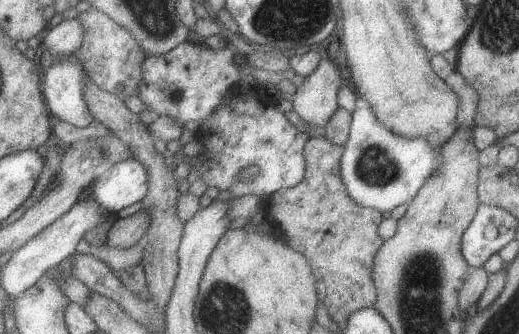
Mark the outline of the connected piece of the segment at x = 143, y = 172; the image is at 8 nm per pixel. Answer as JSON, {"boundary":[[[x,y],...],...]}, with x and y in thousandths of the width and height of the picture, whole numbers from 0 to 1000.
{"boundary":[[[264,473],[214,491],[183,545],[185,596],[212,635],[227,638],[268,599],[279,599],[293,563],[289,503]]]}

